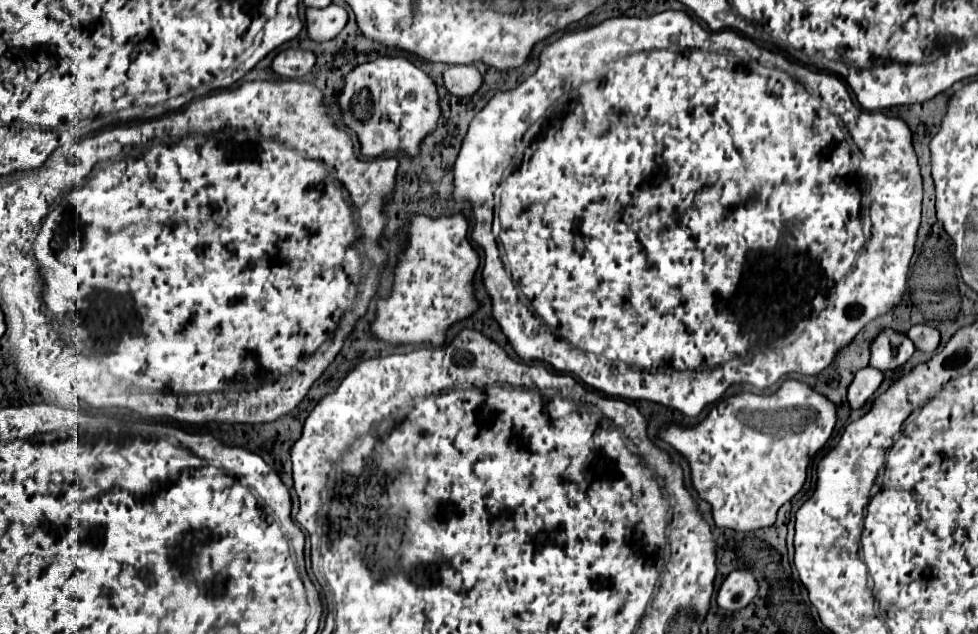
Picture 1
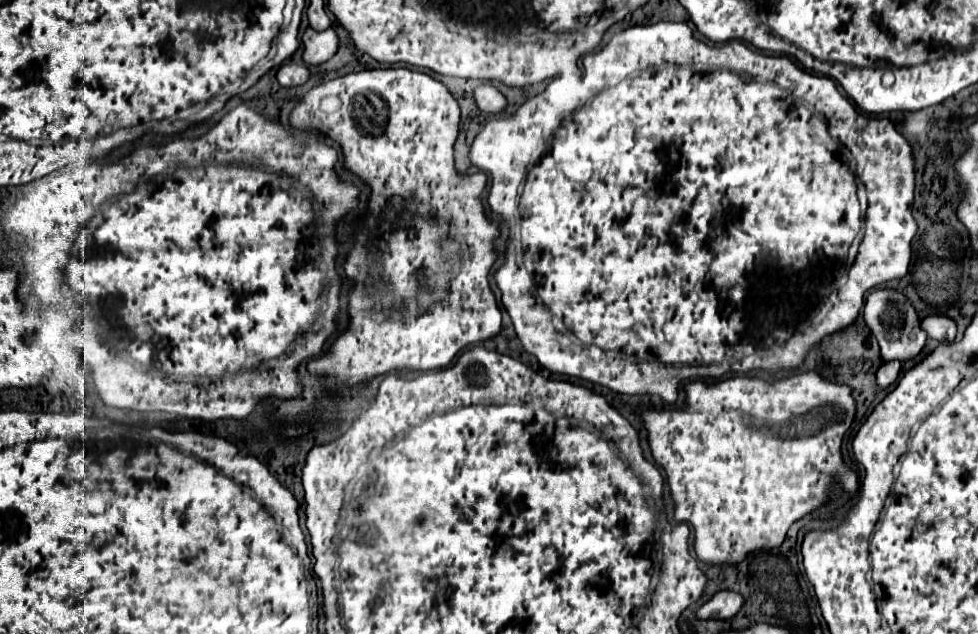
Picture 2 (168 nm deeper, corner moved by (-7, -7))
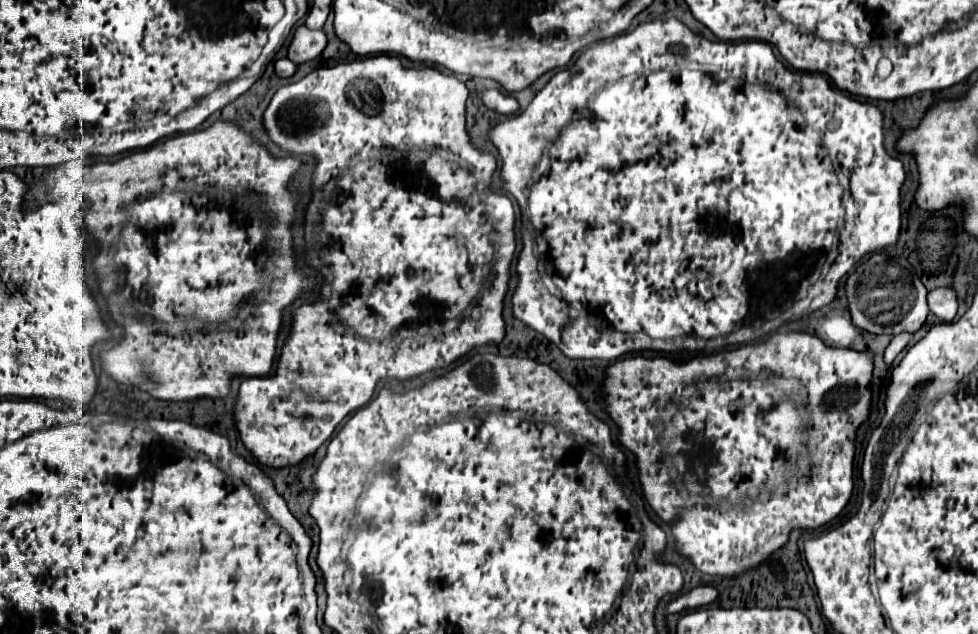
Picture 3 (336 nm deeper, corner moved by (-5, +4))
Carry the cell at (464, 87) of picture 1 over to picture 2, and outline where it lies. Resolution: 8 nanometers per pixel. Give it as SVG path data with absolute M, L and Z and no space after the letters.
M479 84L473 90L473 100L475 100L475 104L477 104L479 110L489 112L489 114L497 114L505 106L503 94L495 86L491 86L491 84Z

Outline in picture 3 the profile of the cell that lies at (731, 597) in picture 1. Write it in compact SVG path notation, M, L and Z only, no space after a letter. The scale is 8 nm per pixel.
M695 587L689 593L683 593L679 597L675 597L673 601L669 601L669 605L665 607L667 613L681 613L681 611L689 611L689 609L697 609L701 605L709 605L719 597L717 589L713 587Z

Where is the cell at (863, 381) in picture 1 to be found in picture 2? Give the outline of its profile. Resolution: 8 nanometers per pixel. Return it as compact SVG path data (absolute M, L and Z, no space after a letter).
M897 360L881 364L881 368L877 370L877 380L875 380L877 388L881 390L881 388L887 388L887 386L891 386L891 384L897 380L897 376L899 376L899 370L901 370L901 362L897 362Z

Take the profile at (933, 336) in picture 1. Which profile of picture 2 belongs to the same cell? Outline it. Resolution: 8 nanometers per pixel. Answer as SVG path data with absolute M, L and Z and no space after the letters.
M927 316L921 322L921 328L927 332L927 336L931 340L937 342L953 342L955 340L955 322L951 322L951 318L947 316Z

